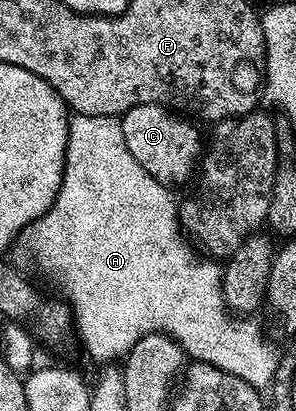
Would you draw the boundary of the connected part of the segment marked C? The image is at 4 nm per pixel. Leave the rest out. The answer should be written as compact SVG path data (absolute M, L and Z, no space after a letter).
M156 104L133 106L128 113L121 115L120 121L128 152L140 160L142 167L152 177L171 188L178 188L181 182L191 181L196 163L204 150L203 139L202 142L198 139L198 130L194 127L197 125L193 121Z

